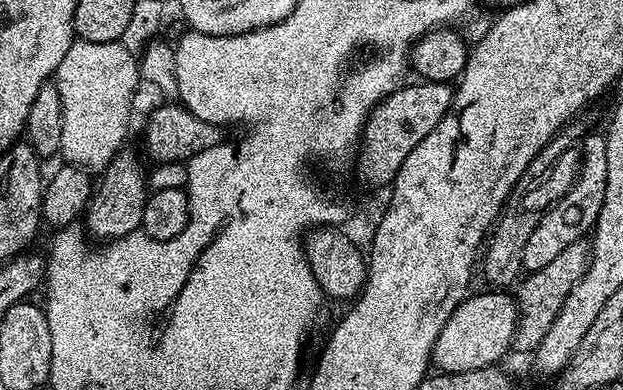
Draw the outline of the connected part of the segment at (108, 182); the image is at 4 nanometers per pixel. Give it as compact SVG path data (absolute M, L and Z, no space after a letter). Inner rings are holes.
M127 149L120 150L109 166L102 168L103 180L98 180L94 188L91 202L85 212L85 227L99 241L114 241L123 239L126 235L136 234L143 226L143 214L149 194L148 176L139 164L135 155L130 155Z

